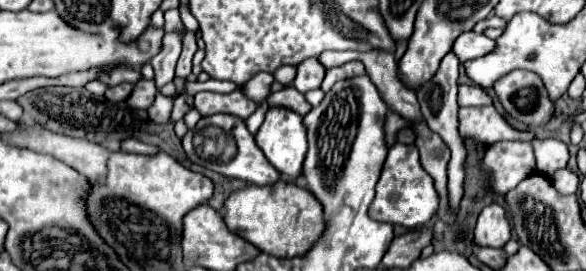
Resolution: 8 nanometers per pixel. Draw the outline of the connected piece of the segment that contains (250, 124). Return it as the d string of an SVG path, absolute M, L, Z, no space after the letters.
M263 99L263 103L259 106L257 111L253 113L247 120L246 125L249 129L250 133L255 136L259 127L264 121L265 113L267 109L269 108L269 105L267 103L267 99Z

